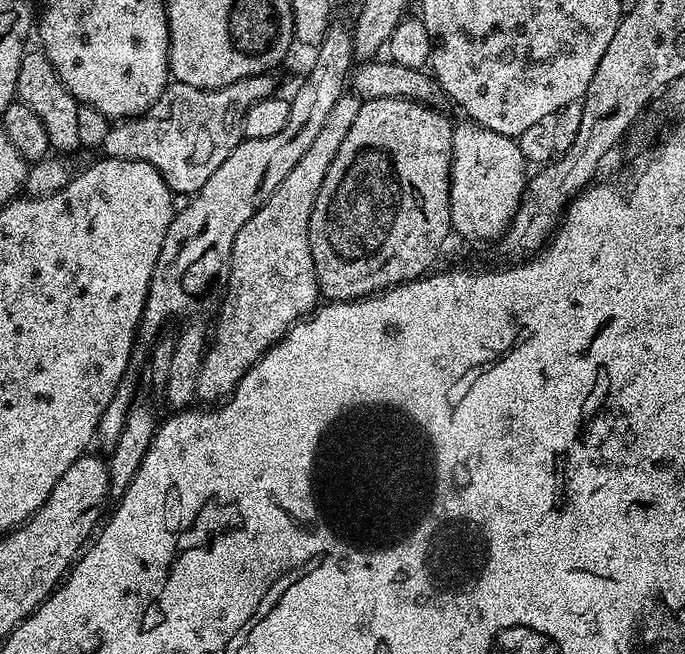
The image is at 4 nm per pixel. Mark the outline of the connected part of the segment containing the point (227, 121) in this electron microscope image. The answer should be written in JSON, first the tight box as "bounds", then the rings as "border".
{"bounds":[102,72,275,194],"border":[[[263,72],[221,88],[199,88],[169,83],[164,93],[142,116],[117,120],[109,127],[102,145],[105,157],[146,162],[162,174],[173,193],[194,194],[206,186],[206,178],[230,158],[244,136],[244,115],[255,103],[275,97],[275,75]]]}

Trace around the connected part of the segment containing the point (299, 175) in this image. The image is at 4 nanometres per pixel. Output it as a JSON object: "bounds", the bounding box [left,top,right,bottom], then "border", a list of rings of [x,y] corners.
{"bounds":[195,94,361,402],"border":[[[345,94],[334,102],[330,115],[322,126],[322,131],[314,138],[314,143],[307,148],[306,154],[298,158],[294,170],[282,178],[282,182],[266,198],[264,205],[255,212],[238,230],[232,247],[232,258],[226,268],[228,276],[228,293],[220,304],[220,317],[216,320],[216,333],[210,336],[210,343],[204,349],[200,373],[197,378],[195,399],[200,402],[220,402],[232,395],[238,382],[256,365],[256,361],[272,347],[276,341],[288,333],[293,324],[305,319],[317,307],[318,285],[314,258],[310,254],[310,238],[308,237],[308,219],[314,210],[314,202],[318,190],[322,190],[322,178],[326,178],[326,170],[330,170],[330,162],[334,162],[334,154],[338,154],[350,126],[354,126],[354,118],[358,118],[361,99],[355,94]]]}

